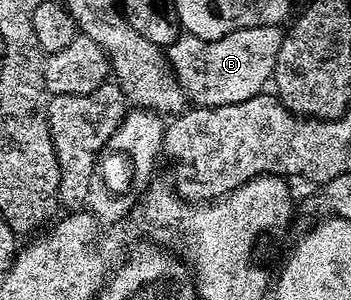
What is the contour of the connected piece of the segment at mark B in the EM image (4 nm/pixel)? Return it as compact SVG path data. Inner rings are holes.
M277 25L239 28L238 31L224 35L222 39L212 41L182 33L174 44L167 46L166 56L169 66L189 102L199 108L229 106L230 103L245 102L246 99L257 97L265 90L263 89L265 83L267 85L273 78L283 34L283 28Z

